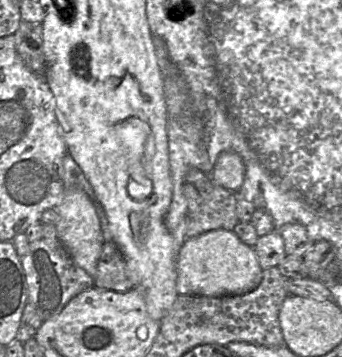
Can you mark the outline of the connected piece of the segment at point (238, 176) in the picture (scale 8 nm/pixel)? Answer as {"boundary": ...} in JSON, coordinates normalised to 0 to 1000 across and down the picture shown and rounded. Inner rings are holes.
{"boundary":[[[681,423],[649,426],[620,476],[626,513],[690,538],[708,521],[716,490],[716,462],[705,437]]]}

